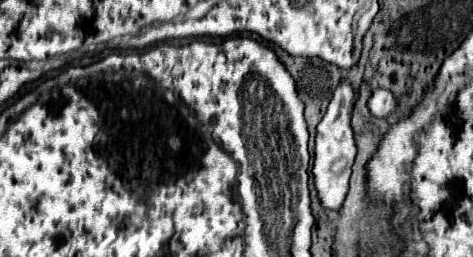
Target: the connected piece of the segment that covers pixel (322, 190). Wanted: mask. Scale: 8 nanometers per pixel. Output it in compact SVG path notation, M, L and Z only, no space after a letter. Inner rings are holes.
M339 83L339 87L333 93L333 99L327 107L325 117L317 125L317 137L315 137L315 159L313 159L313 183L317 189L317 197L321 207L325 209L341 209L343 199L349 191L349 177L351 177L351 165L357 153L355 141L353 141L353 129L351 129L351 111L353 111L355 95L349 83Z

